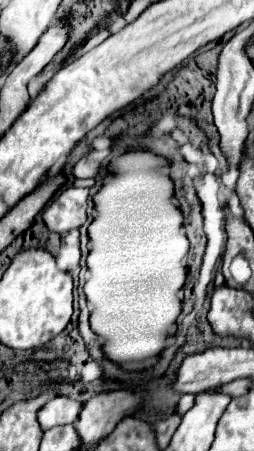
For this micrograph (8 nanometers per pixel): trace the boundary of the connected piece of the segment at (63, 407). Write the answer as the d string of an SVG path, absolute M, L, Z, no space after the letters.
M58 396L56 400L50 400L40 410L40 424L44 424L44 430L56 426L56 424L70 424L78 420L78 414L82 412L82 402L72 400L68 396Z

